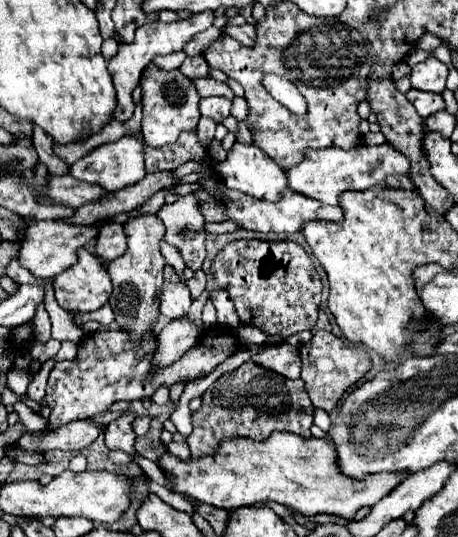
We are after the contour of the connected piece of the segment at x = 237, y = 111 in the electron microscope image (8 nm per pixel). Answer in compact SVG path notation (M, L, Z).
M234 97L234 101L232 101L232 115L238 121L246 121L248 119L248 103L246 103L244 97Z

